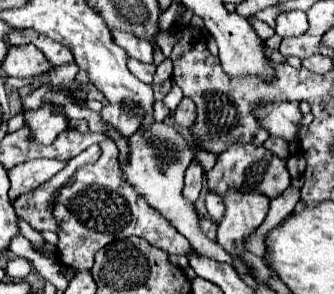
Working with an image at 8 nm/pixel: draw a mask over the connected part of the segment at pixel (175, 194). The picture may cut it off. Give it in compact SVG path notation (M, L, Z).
M153 123L145 133L137 131L135 135L129 137L129 147L131 147L131 157L129 165L121 167L125 179L137 189L139 195L147 199L151 207L155 207L181 235L187 237L191 247L197 253L203 253L215 261L231 263L231 257L211 239L207 239L201 229L199 229L199 215L191 203L187 203L181 195L183 189L183 175L189 163L193 161L193 149L185 141L185 137L169 123Z

